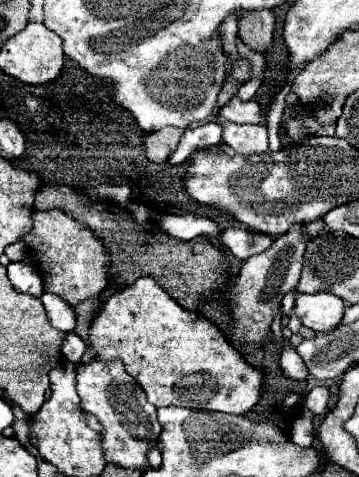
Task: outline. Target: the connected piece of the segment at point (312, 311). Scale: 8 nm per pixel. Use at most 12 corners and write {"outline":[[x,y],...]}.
{"outline":[[331,292],[295,296],[295,314],[313,332],[329,332],[343,318]]}

